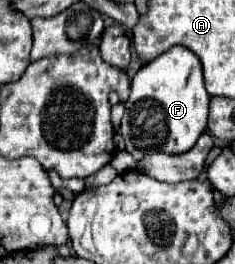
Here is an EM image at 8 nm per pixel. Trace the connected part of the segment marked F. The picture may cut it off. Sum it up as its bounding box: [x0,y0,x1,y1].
[121,45,209,161]

